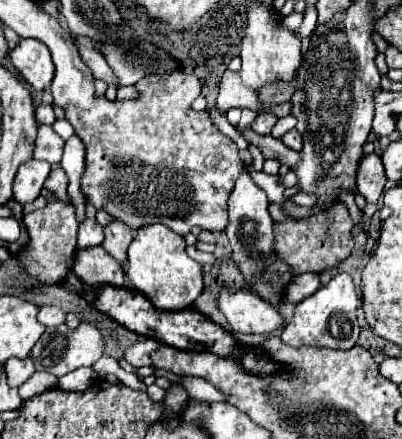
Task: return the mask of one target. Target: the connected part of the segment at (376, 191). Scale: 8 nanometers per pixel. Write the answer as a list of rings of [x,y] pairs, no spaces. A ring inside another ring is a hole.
[[[368,153],[360,159],[358,173],[356,173],[356,189],[360,195],[364,195],[366,201],[376,203],[378,197],[382,195],[386,185],[384,177],[384,167],[380,161],[378,153]]]

